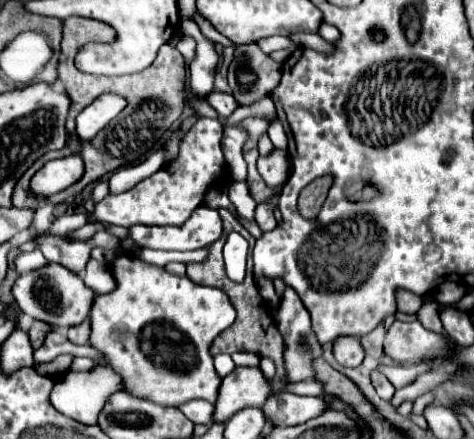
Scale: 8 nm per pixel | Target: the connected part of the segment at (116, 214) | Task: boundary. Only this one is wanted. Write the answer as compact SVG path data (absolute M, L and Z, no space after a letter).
M201 118L187 132L181 142L181 150L177 160L165 164L153 176L141 180L141 184L133 186L121 194L107 194L99 204L95 204L95 218L103 222L111 222L117 226L167 226L167 224L183 224L191 212L203 202L203 194L209 186L219 186L223 176L227 174L227 166L221 152L221 136L223 126L219 120Z

